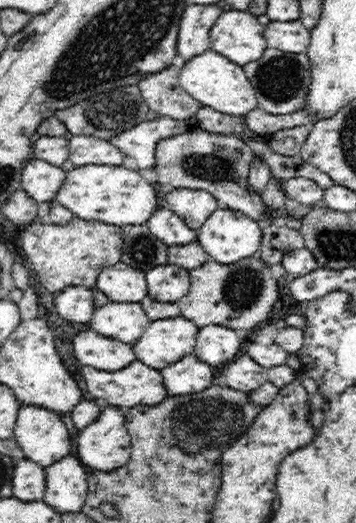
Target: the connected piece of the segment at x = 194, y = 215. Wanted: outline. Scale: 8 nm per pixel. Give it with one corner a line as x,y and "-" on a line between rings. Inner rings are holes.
179,188
162,195
169,204
168,208
195,231
203,226
214,210
217,210
217,200
206,190

